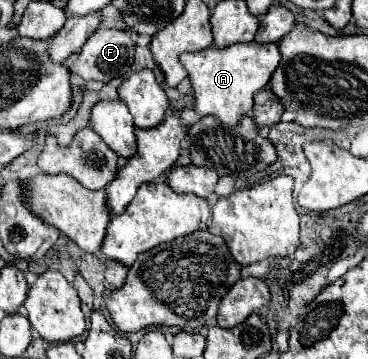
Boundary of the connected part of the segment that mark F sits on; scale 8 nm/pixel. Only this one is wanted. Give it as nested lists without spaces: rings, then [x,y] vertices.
[[[98,28],[86,44],[80,48],[80,52],[70,54],[62,64],[70,70],[72,76],[82,78],[82,80],[100,80],[100,82],[110,82],[112,78],[124,76],[134,58],[134,40],[130,32],[118,30],[118,28]]]

